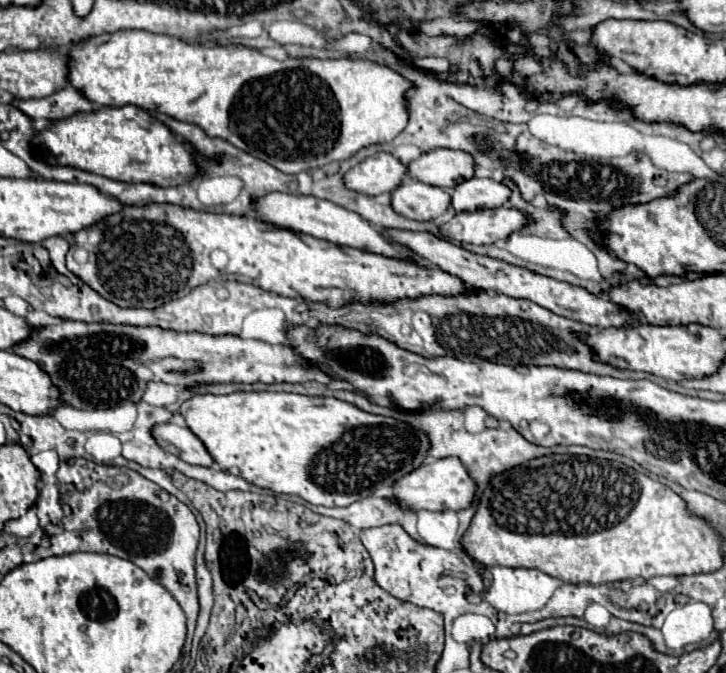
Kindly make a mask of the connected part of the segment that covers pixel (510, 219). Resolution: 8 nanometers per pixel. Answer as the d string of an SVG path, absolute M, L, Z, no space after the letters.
M508 203L496 209L462 211L440 225L440 237L456 243L490 245L506 239L510 231L526 225L526 215L512 209Z

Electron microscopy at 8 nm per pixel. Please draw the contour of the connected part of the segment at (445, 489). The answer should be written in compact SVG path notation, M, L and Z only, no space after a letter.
M454 457L426 463L422 467L418 467L418 471L412 471L410 475L406 475L406 479L400 479L394 485L394 499L398 503L402 503L402 507L408 507L412 511L420 511L420 509L462 511L472 505L474 495L476 495L476 481L470 477L470 473L462 465L462 461L454 459Z

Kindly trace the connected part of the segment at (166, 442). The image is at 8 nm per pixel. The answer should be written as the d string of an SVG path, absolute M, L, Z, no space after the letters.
M174 423L158 425L154 427L154 439L158 439L158 445L164 451L170 451L172 455L180 457L182 461L190 465L202 465L202 467L212 467L212 455L206 451L204 443L184 427L178 427Z

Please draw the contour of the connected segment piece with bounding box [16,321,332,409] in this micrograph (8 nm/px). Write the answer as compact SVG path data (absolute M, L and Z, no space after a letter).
M64 321L62 325L42 327L26 347L18 347L18 355L38 363L60 389L62 401L76 409L106 409L120 403L140 401L146 381L164 381L174 385L194 383L332 383L332 377L320 367L310 365L300 353L286 345L270 345L256 339L242 339L236 335L204 335L204 333L176 333L160 327L132 327L110 323L82 323Z

